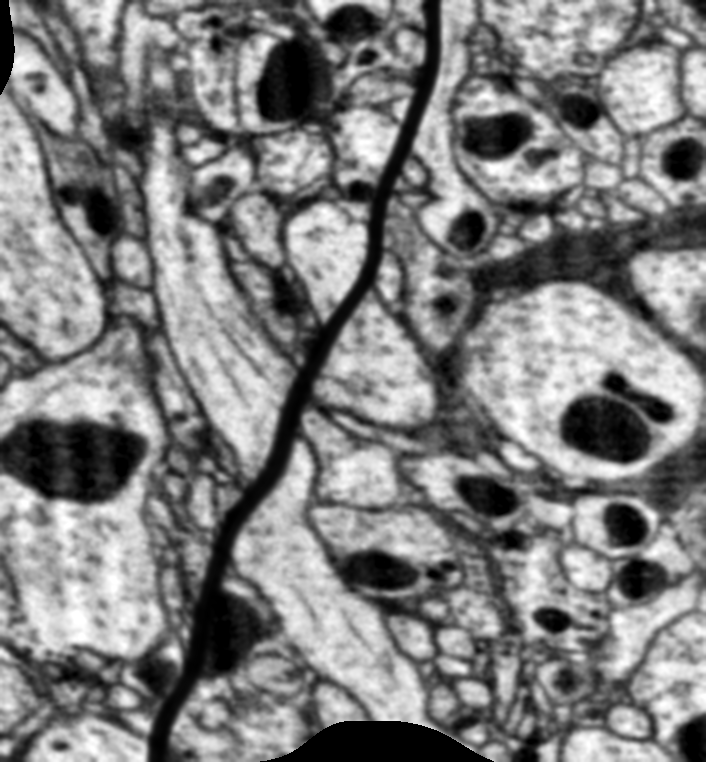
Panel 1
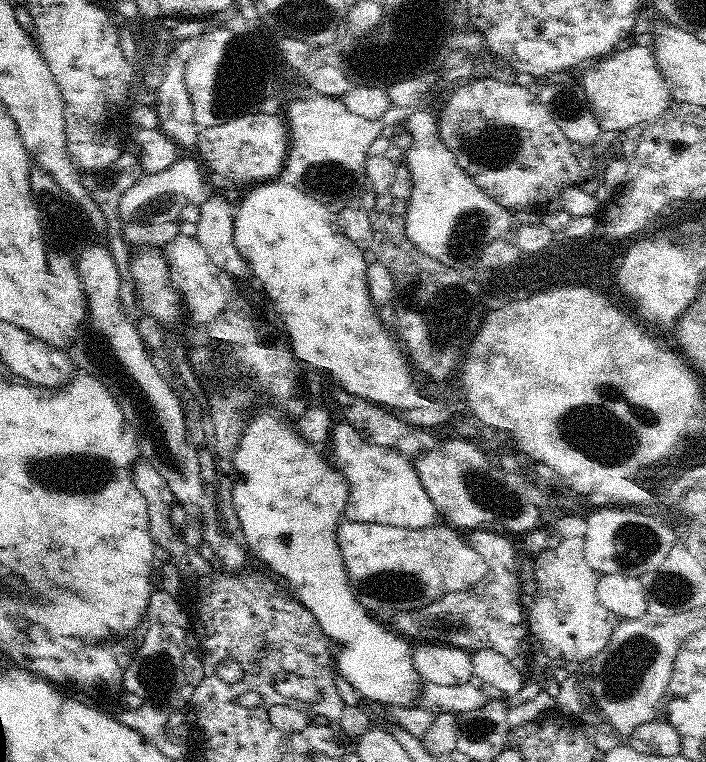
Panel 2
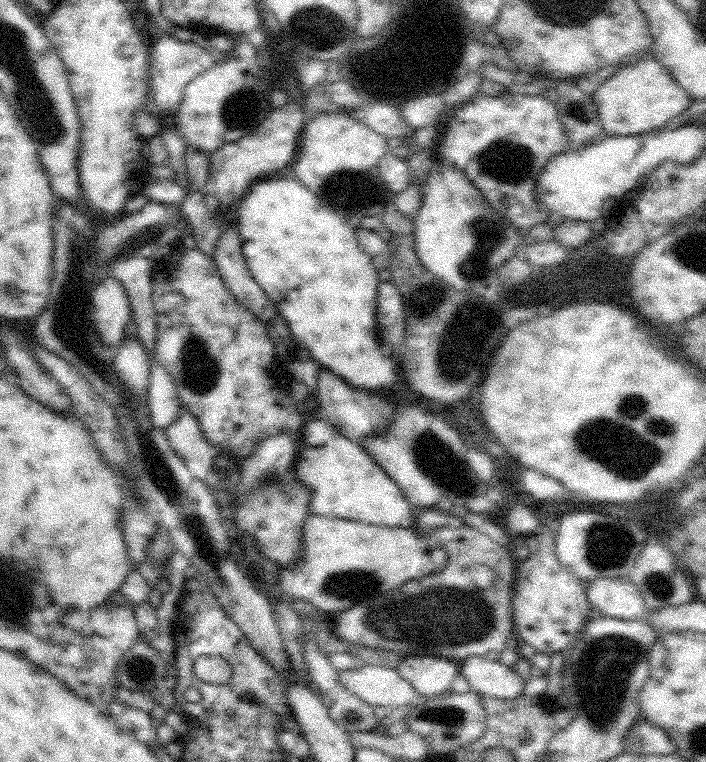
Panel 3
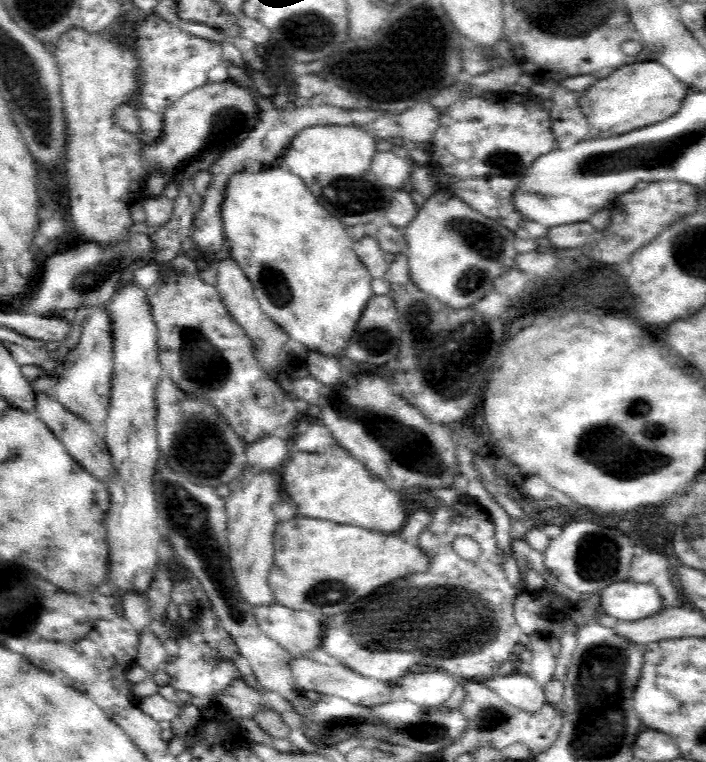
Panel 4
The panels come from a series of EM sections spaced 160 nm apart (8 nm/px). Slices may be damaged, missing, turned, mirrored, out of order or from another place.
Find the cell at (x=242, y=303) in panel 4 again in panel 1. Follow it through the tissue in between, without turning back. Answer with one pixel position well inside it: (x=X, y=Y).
(x=259, y=226)

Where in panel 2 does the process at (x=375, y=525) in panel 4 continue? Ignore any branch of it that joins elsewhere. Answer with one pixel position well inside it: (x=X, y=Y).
(x=385, y=487)

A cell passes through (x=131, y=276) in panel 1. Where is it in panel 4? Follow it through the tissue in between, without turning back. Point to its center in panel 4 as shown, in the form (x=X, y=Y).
(x=85, y=383)

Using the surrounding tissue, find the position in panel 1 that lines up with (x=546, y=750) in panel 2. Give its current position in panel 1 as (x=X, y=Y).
(x=522, y=741)

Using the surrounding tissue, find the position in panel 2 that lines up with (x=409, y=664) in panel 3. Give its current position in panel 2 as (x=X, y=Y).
(x=427, y=671)

